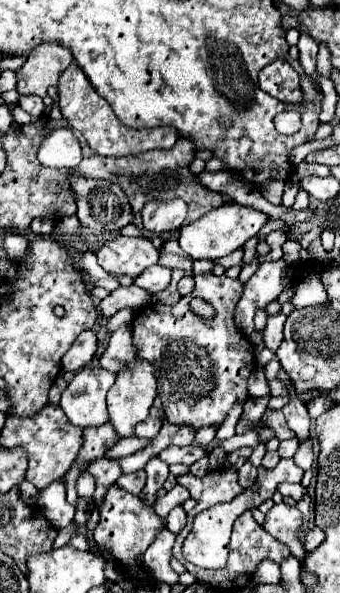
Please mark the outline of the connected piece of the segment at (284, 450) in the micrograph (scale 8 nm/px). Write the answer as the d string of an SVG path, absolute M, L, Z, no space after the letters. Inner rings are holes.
M297 437L280 441L278 454L281 458L292 458L299 446Z

